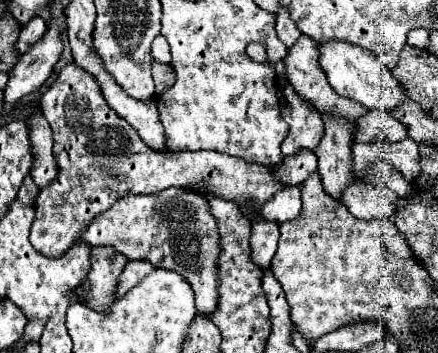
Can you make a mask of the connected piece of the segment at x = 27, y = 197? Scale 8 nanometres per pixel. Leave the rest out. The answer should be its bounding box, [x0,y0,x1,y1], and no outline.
[17,173,39,205]

